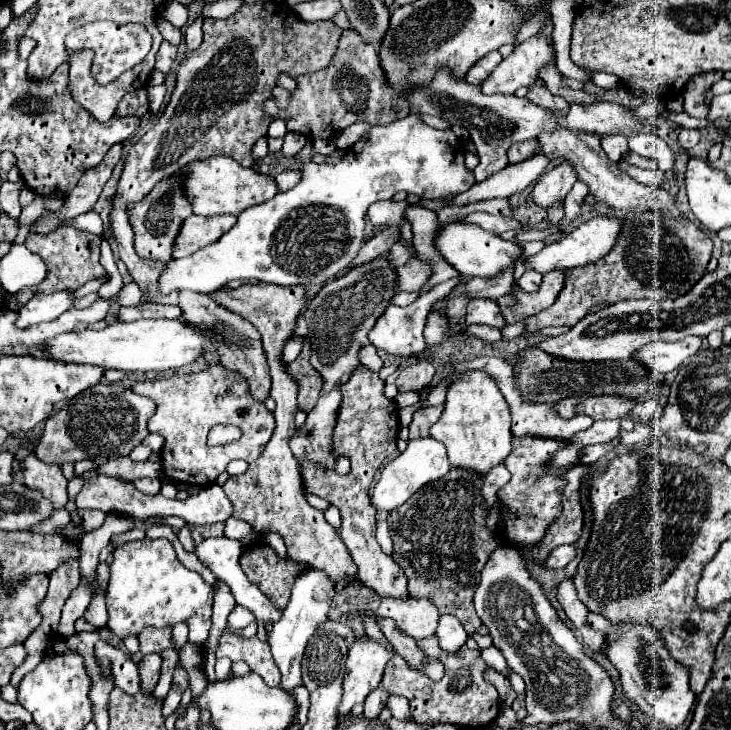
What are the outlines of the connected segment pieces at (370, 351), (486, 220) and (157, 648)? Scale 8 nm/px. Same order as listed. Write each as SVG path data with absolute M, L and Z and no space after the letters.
M371 344L361 348L359 358L361 358L361 364L363 364L363 366L367 366L369 370L373 370L373 372L379 372L379 370L381 370L381 366L383 366L383 360L379 358L377 348L375 348L375 346L371 346Z
M473 212L469 216L463 218L463 222L469 222L469 224L477 224L481 228L485 228L487 232L493 232L493 234L503 234L507 230L517 230L521 228L521 224L513 218L505 218L505 216L491 216L491 214L481 214L481 212Z
M163 628L163 630L143 630L141 634L141 652L139 654L133 654L133 660L139 662L145 654L151 654L151 652L157 652L161 654L165 648L169 648L171 644L171 628Z

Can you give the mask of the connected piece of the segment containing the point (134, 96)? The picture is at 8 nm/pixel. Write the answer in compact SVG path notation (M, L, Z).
M139 88L135 92L125 94L121 100L121 108L117 110L117 116L137 116L143 118L149 112L149 100L147 100L147 90Z

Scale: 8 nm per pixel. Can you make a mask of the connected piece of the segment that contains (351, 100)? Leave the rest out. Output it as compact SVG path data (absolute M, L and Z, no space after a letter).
M355 30L343 32L339 48L327 70L301 76L297 78L297 84L299 88L291 92L287 110L279 110L277 104L265 102L265 112L273 118L283 118L287 122L287 130L299 132L311 140L331 140L343 128L359 120L369 122L371 126L385 126L397 118L405 118L411 112L411 104L405 98L393 94L393 90L387 86L375 46L365 44Z

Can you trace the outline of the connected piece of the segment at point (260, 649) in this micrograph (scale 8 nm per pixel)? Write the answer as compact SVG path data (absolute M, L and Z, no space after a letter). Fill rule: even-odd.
M223 634L215 648L215 658L223 658L223 656L231 658L233 662L235 660L247 662L249 668L255 674L259 674L263 682L267 682L269 686L279 686L281 682L281 674L277 670L277 664L271 658L269 646L257 636L243 638L235 634Z

